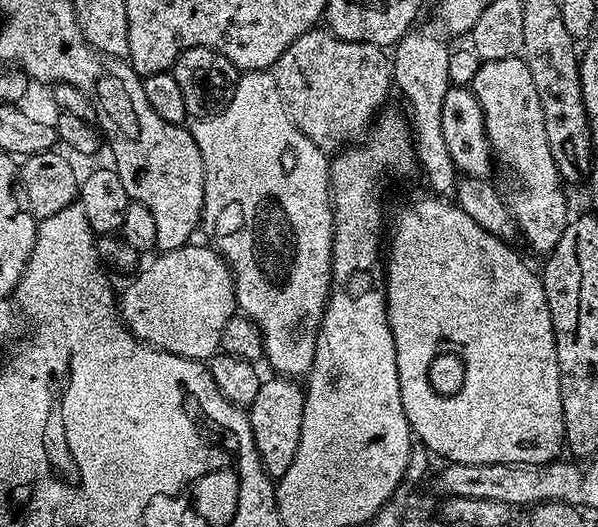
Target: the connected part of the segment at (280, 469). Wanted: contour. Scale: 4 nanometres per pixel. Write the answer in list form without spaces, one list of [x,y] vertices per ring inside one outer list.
[[[280,374],[272,378],[274,380],[262,379],[259,394],[255,394],[255,402],[247,406],[247,415],[261,465],[264,466],[266,474],[279,478],[287,474],[291,462],[295,462],[295,450],[299,450],[299,434],[303,430],[305,390],[296,379],[286,378]]]

